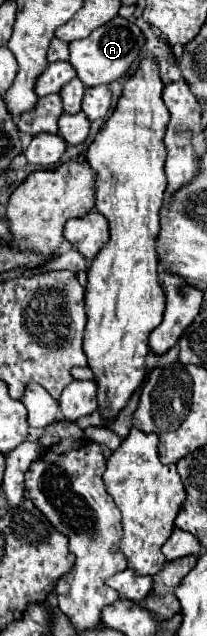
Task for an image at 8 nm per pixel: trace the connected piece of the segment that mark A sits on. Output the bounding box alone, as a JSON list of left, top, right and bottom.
[69,16,145,86]

